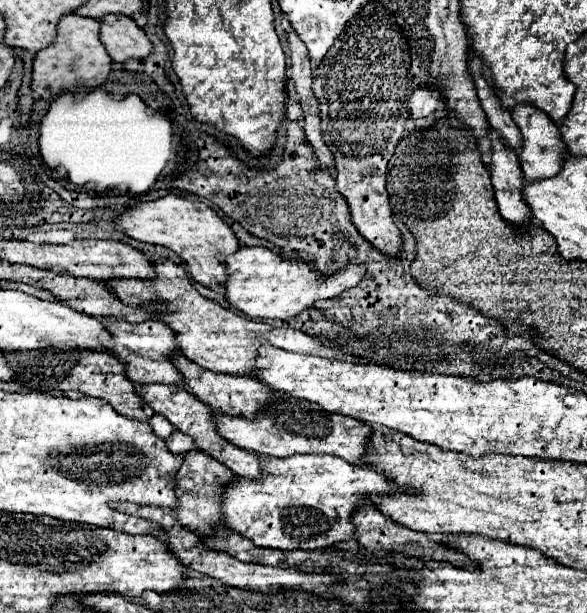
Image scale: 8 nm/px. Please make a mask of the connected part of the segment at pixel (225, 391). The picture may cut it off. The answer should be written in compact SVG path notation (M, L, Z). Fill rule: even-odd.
M178 353L176 357L176 369L180 369L180 375L184 377L190 393L212 407L212 411L226 413L226 415L238 415L238 417L256 417L258 409L268 405L272 397L276 395L272 389L268 389L264 383L248 377L248 375L228 375L228 373L214 373L206 371L204 367L188 361L184 355Z

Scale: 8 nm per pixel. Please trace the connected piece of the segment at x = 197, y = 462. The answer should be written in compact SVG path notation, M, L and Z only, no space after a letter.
M190 451L182 457L184 457L184 461L182 461L180 469L176 471L176 483L174 483L174 493L180 503L174 509L178 523L196 533L212 533L212 529L216 529L220 525L220 513L222 513L220 489L224 489L224 485L230 479L234 479L234 473L202 451Z

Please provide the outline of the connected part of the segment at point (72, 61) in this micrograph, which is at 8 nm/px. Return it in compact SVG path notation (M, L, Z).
M70 13L70 15L60 17L60 21L58 21L56 41L34 53L30 87L38 97L42 97L46 101L56 99L64 91L76 91L80 87L96 89L106 81L106 77L110 73L110 63L112 63L112 59L106 53L104 45L100 43L98 21Z

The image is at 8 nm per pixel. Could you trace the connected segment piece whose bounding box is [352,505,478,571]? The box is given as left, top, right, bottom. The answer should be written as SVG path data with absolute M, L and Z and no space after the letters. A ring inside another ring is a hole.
M364 505L364 507L358 507L354 513L352 513L352 525L356 527L354 531L354 537L356 541L370 553L374 551L392 551L392 553L404 553L408 557L426 557L426 559L434 559L434 561L446 561L450 565L456 565L460 569L468 569L468 571L476 571L478 567L474 565L474 561L470 561L464 553L456 551L456 549L450 549L438 541L434 541L432 535L428 533L418 533L418 531L412 531L408 527L402 527L398 523L394 523L392 519L384 517L376 507L372 505Z

